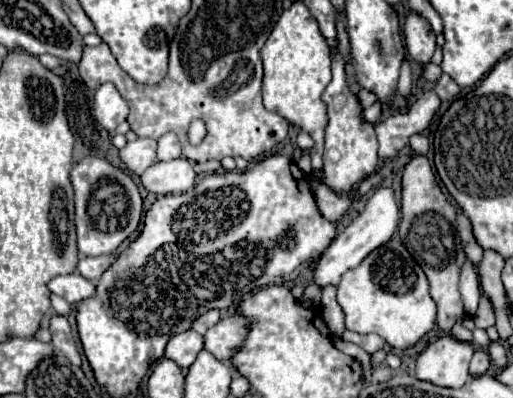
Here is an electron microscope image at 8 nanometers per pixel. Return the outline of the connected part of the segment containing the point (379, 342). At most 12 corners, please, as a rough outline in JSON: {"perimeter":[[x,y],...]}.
{"perimeter":[[344,331],[342,341],[356,343],[366,353],[384,347],[384,339],[376,333],[360,335]]}

